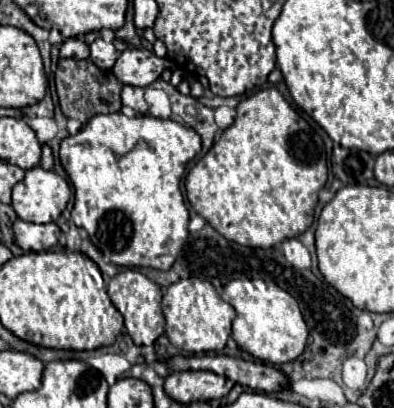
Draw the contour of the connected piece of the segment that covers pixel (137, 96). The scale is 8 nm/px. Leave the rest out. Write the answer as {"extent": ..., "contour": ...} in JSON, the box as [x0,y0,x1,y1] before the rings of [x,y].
{"extent":[121,86,149,114],"contour":[[[123,86],[121,102],[123,102],[123,106],[129,106],[135,112],[141,112],[141,114],[145,114],[147,108],[149,108],[145,98],[143,98],[143,88],[135,88],[135,86]]]}

